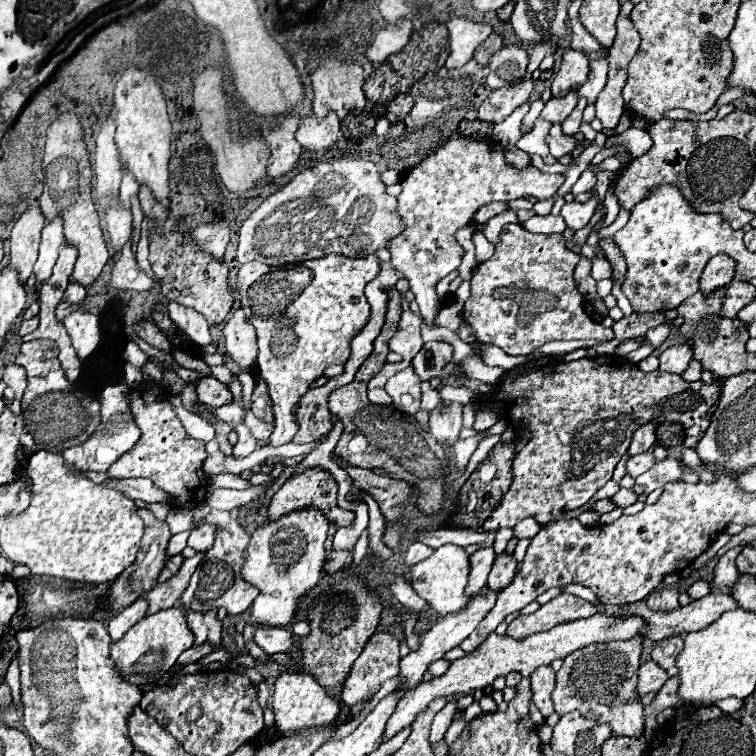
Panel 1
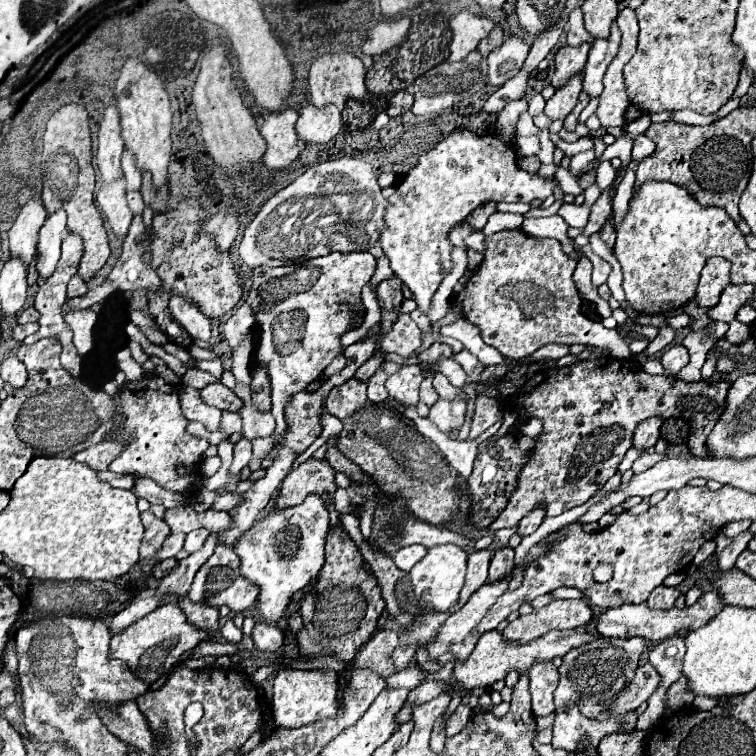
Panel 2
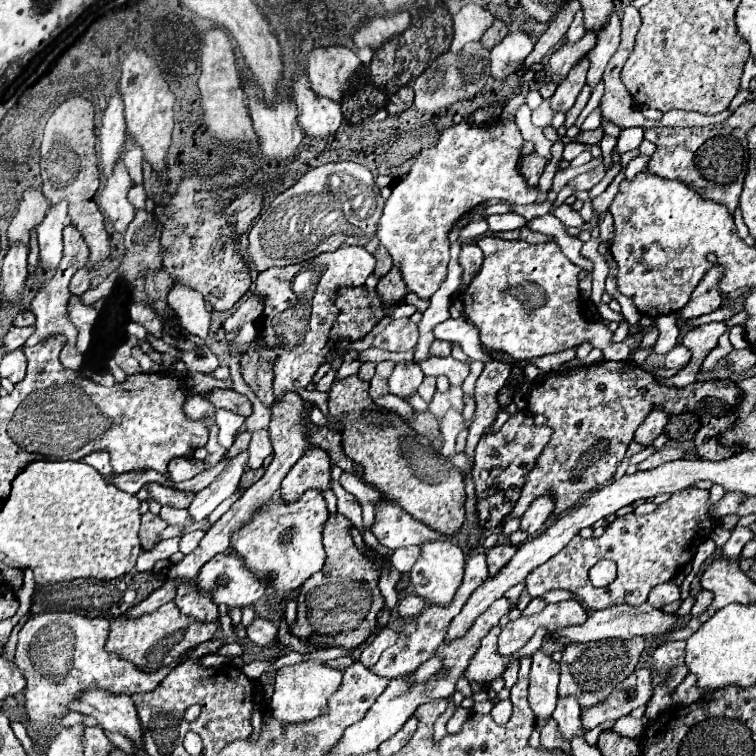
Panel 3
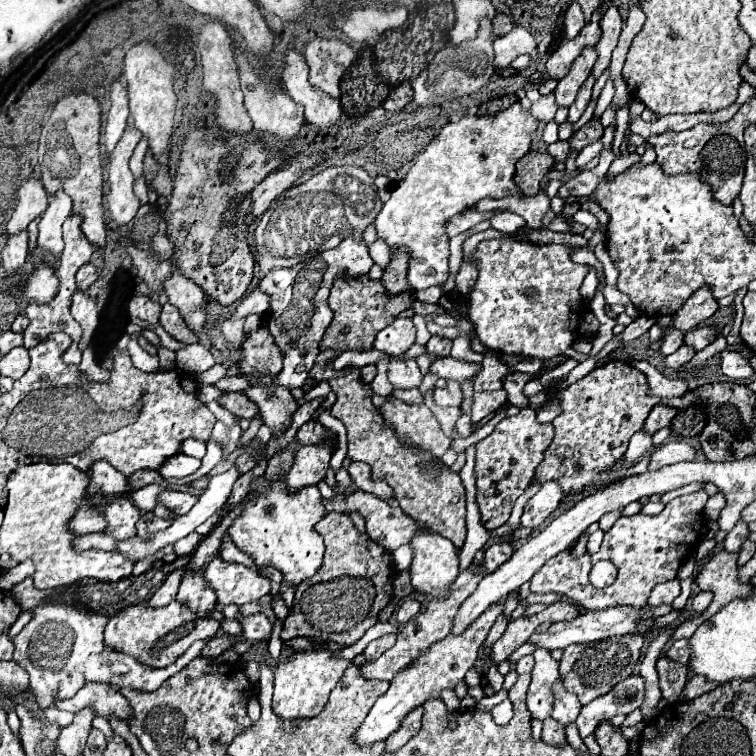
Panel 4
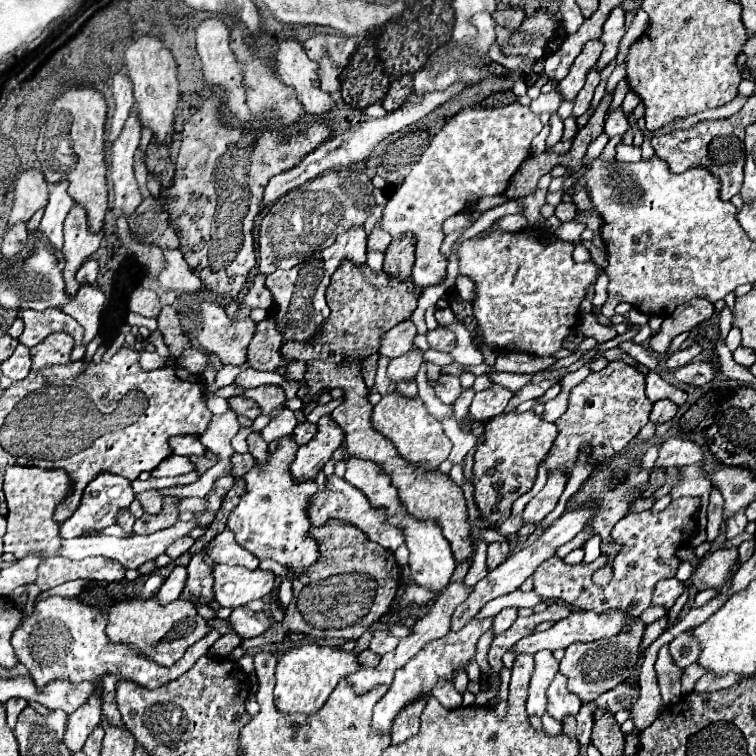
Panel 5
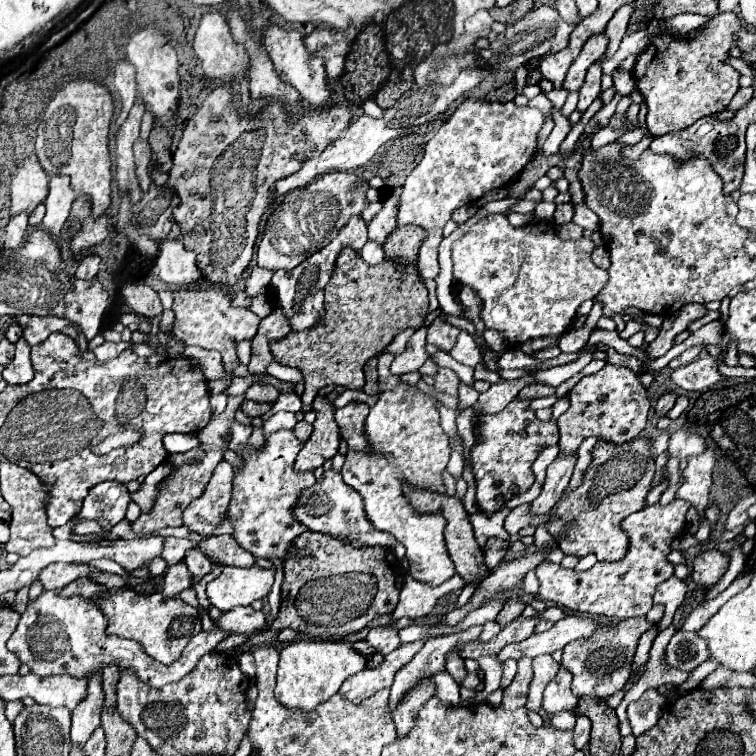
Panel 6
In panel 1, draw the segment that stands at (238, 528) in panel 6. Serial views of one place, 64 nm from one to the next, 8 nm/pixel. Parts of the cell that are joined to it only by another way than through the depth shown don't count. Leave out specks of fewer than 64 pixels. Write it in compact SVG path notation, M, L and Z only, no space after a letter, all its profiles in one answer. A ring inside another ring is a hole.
M306 508L290 512L276 522L266 522L252 532L242 578L256 586L260 594L250 606L250 622L264 628L288 626L294 622L300 598L320 582L328 526L330 522L320 510Z

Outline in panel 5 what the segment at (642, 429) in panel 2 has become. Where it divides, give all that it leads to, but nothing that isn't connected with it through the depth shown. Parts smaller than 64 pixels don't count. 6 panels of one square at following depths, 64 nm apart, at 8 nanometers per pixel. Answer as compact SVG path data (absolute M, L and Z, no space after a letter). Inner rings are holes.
M658 400L652 408L650 414L650 422L654 424L662 424L662 422L672 422L672 418L678 414L678 406L670 400Z

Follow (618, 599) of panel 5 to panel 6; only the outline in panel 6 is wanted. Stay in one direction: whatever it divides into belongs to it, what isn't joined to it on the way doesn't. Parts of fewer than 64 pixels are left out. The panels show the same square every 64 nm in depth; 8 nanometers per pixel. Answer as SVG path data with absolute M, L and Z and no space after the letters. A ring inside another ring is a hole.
M676 498L668 506L658 506L658 504L646 506L638 512L626 516L622 520L622 530L626 532L630 546L628 546L626 556L618 562L596 562L590 570L578 572L578 570L568 570L568 568L562 568L560 564L544 560L542 564L538 564L538 582L540 582L538 596L540 596L540 600L554 602L554 604L564 606L578 614L592 614L592 616L606 616L606 618L616 616L618 620L632 618L632 616L644 616L652 608L652 596L654 596L656 586L664 580L668 580L670 576L674 576L674 564L668 562L668 554L672 552L674 538L678 538L678 534L684 534L688 530L686 512L690 508L692 508L692 504L688 500Z

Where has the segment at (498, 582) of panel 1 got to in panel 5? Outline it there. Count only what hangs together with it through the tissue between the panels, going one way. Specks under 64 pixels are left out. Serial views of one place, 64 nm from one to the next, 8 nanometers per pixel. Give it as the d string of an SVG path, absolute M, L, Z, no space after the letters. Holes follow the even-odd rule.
M494 542L494 544L488 544L488 560L486 560L486 564L488 564L488 570L494 570L496 566L500 566L506 558L508 558L508 552L510 552L510 548L508 548L508 542Z

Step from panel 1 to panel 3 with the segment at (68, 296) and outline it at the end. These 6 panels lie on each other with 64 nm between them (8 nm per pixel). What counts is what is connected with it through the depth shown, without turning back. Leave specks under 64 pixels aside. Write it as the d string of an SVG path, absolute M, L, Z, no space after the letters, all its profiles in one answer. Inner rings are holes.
M82 268L82 270L78 270L78 272L72 276L70 294L72 294L72 296L82 296L88 288L90 288L90 270L88 270L88 268Z

